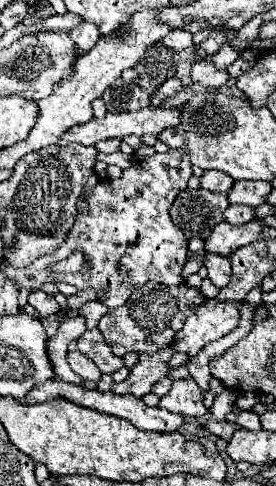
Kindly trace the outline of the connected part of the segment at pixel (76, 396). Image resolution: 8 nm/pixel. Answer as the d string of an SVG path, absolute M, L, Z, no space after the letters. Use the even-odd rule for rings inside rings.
M49 380L49 382L43 382L41 386L35 386L27 398L19 400L19 402L45 402L45 400L51 400L55 396L63 396L71 402L77 402L81 406L87 406L87 408L93 408L93 410L99 410L99 412L105 412L105 414L113 414L113 416L119 416L119 418L125 418L129 422L133 422L139 430L145 430L145 432L157 432L157 434L163 434L163 432L175 432L183 426L183 416L181 414L173 414L169 410L163 410L163 408L151 408L147 406L141 398L137 396L117 396L113 392L99 392L99 390L87 390L85 386L75 386L75 384L67 384L63 380Z

